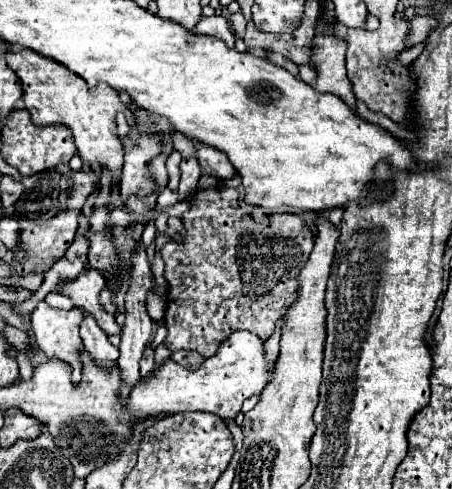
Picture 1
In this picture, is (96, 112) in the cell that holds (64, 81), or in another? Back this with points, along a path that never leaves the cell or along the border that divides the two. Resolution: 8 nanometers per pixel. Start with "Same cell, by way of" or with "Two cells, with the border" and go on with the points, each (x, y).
Same cell, by way of (74, 112)

